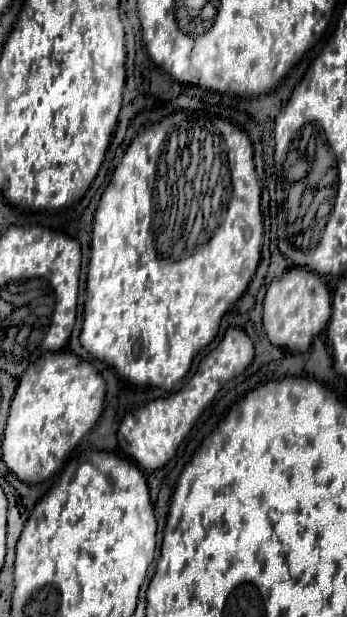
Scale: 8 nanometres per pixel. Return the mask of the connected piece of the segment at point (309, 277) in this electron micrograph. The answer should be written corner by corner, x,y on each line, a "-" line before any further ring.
293,267
283,277
275,279
267,289
263,301
263,329
275,347
305,353
311,347
311,341
325,329
329,317
331,293
317,273
303,267

